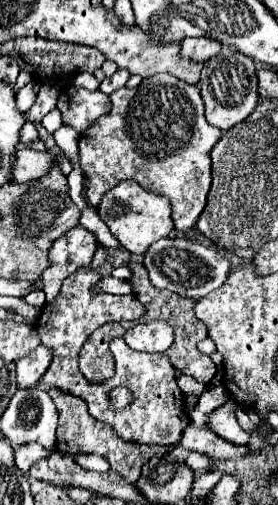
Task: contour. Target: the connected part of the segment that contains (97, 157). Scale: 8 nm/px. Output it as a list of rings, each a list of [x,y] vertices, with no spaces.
[[[155,74],[151,78],[143,78],[137,88],[119,88],[111,96],[111,112],[97,120],[85,136],[79,140],[79,164],[83,174],[87,176],[87,198],[91,204],[99,204],[101,196],[117,186],[121,180],[137,180],[149,192],[167,196],[173,208],[173,222],[177,232],[191,230],[205,204],[207,192],[211,186],[211,148],[219,142],[221,130],[211,126],[203,116],[203,100],[197,86],[189,86],[177,80],[171,74]]]

